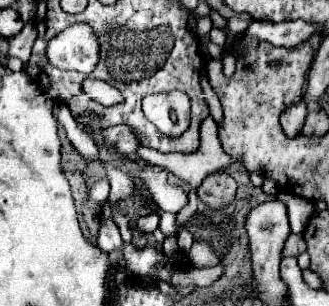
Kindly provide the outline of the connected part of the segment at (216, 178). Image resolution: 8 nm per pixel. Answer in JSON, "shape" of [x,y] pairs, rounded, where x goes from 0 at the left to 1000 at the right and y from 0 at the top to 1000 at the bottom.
{"shape":[[[681,556],[635,565],[617,598],[599,611],[599,644],[647,676],[678,683],[708,657],[720,621],[714,588]]]}

